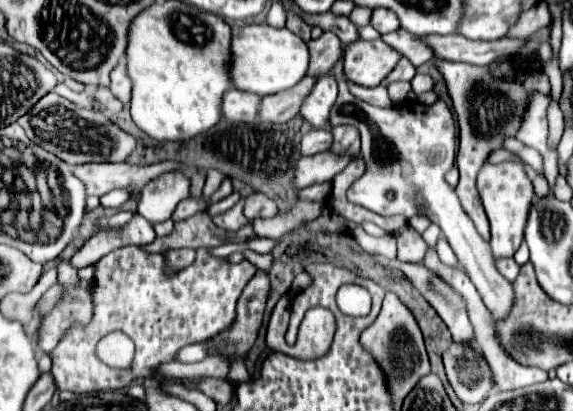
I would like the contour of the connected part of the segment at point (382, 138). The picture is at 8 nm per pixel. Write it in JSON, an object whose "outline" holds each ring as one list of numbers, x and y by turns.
{"outline":[[335,71,337,75,337,83,339,83,339,97,331,109,331,125,355,125,361,131,361,139,365,141,365,155,361,155,367,163,367,171,361,179,357,179,349,189,347,189,347,199,359,207,365,207,373,213,379,215,393,215,393,213,401,213,407,219,423,213,427,215,435,225,441,227,445,239,449,241,451,249,455,251,459,265,463,267,463,271,471,277,475,289,479,291,485,307,491,311,491,315,495,319,505,319,511,305,513,305,513,287,511,283,497,271,495,267,495,259,491,257,491,249,489,243,483,241,479,237,479,233,475,231,473,221,467,217,467,213,463,211,457,193,451,185,445,183,445,173,455,164,455,145,457,145,457,123,455,117,451,113,451,109,437,99,433,105,419,105,419,101,405,101,399,105,399,109,381,109,375,105,369,105,357,97,353,97,347,89,347,81,343,79,343,73]]}

